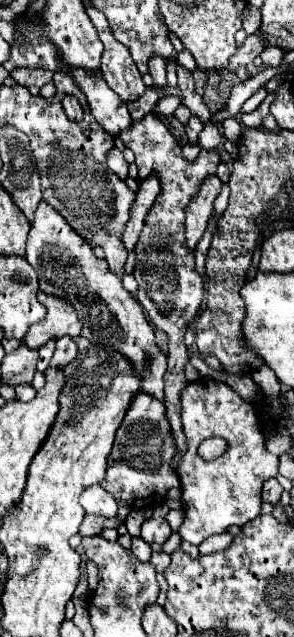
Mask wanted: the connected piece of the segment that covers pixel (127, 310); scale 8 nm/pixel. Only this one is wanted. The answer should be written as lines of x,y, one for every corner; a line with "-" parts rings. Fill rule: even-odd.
42,202
36,210
32,228
28,232
28,242
26,242
26,260
36,268
38,280
40,280
40,290
44,294
52,294
58,298
68,300
80,322
82,322
82,334
90,342
98,342
104,346
112,346
118,352
124,352
132,364
140,366
144,362
144,356
152,352
152,368
148,368
148,380
142,384
142,392
156,396
162,400
164,396
164,372
166,372
166,356
156,344
154,330
148,324
140,304
136,298
124,290
120,278
110,272
108,262
102,258
104,250
96,246
92,250
90,244
82,236
74,232
74,228
48,204

